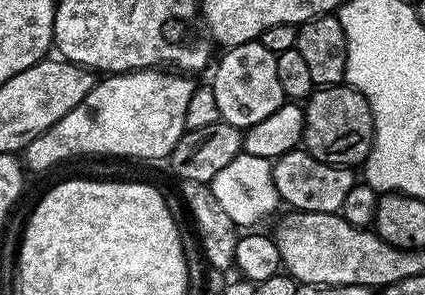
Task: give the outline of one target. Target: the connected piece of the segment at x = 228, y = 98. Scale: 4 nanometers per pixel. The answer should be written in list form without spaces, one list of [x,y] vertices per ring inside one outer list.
[[[260,40],[229,47],[226,54],[213,67],[212,85],[216,92],[216,104],[220,107],[220,119],[239,128],[260,124],[280,108],[287,96],[280,88],[280,75],[276,72],[278,55],[268,52]]]

